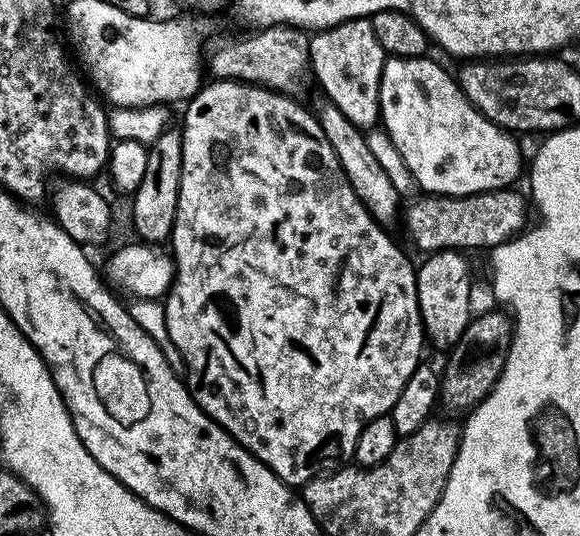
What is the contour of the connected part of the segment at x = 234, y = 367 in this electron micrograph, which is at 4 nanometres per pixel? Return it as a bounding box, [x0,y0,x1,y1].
[162,79,426,487]

